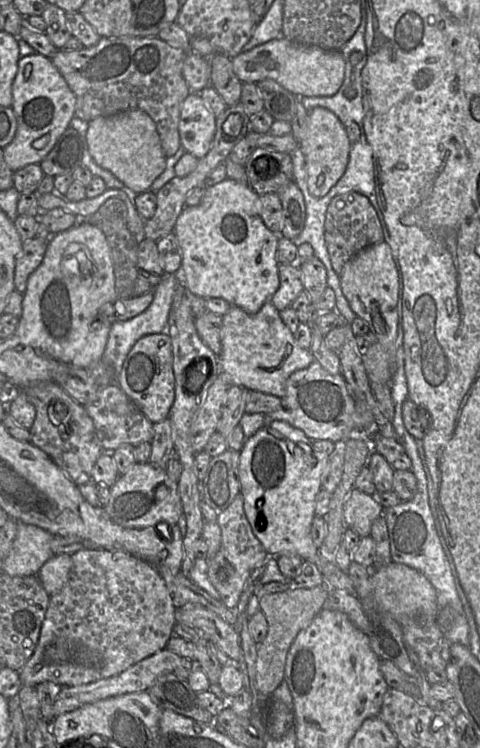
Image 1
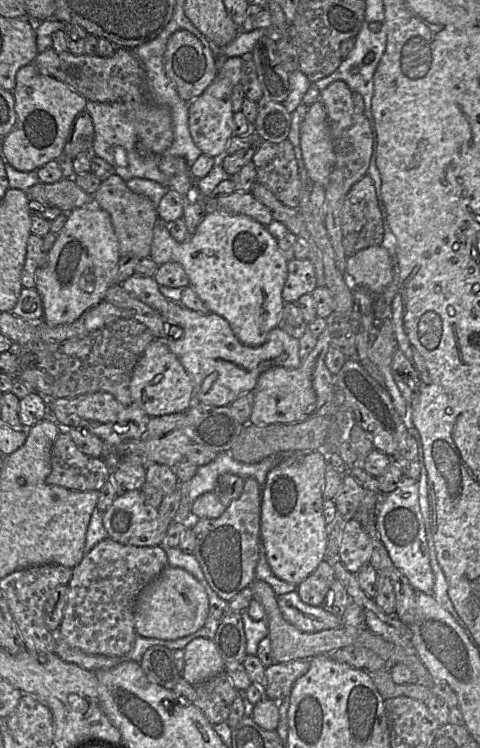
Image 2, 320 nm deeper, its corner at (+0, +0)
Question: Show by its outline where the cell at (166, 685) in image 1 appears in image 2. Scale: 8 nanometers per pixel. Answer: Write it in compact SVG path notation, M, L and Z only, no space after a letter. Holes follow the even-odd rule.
M164 646L150 647L139 664L152 682L167 690L172 690L181 678L173 652Z

